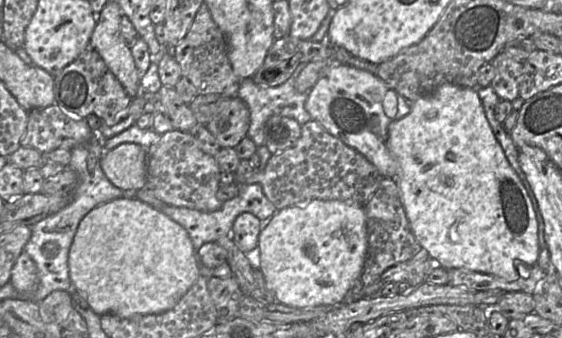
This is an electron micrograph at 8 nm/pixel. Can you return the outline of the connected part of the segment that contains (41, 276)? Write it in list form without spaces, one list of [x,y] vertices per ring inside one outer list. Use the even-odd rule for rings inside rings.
[[[98,131],[85,142],[71,149],[69,167],[77,174],[78,184],[72,193],[72,201],[63,209],[31,226],[31,237],[24,247],[37,267],[38,284],[28,300],[40,303],[51,292],[63,290],[70,292],[72,283],[69,276],[68,256],[77,228],[81,220],[95,207],[116,198],[135,198],[134,191],[124,191],[114,186],[105,176],[101,159],[104,153],[105,138]]]

